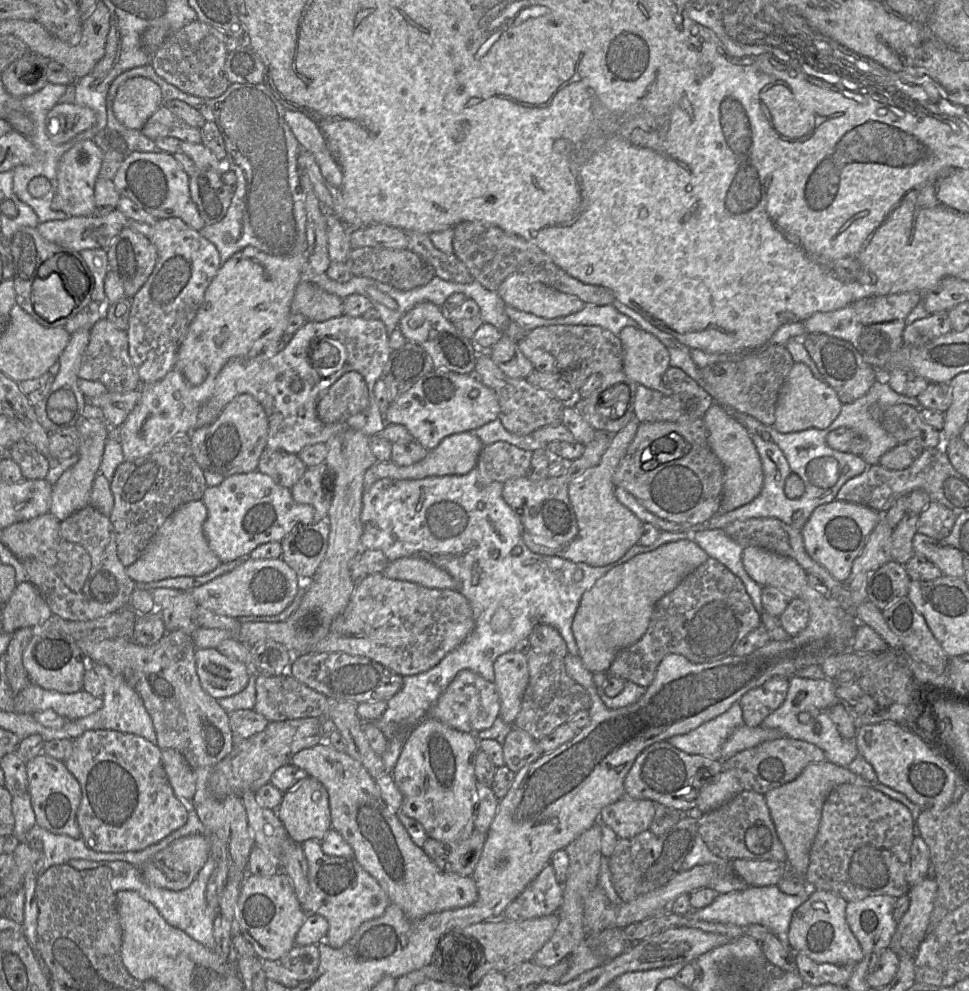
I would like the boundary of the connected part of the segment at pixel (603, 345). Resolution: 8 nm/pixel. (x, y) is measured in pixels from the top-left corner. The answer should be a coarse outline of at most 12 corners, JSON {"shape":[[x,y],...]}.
{"shape":[[599,326],[525,332],[555,358],[574,396],[589,376],[622,370],[620,339]]}

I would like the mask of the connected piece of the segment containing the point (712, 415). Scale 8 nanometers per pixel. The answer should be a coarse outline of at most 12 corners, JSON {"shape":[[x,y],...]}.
{"shape":[[713,403],[703,422],[724,466],[718,513],[762,490],[759,454],[746,428]]}

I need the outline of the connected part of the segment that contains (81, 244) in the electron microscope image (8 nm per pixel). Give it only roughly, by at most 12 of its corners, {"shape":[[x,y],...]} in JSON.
{"shape":[[116,209],[105,217],[40,223],[46,240],[70,250],[108,250],[127,227]]}

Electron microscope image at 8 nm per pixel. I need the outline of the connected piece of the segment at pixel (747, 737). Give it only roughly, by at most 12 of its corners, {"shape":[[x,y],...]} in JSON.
{"shape":[[742,725],[722,746],[721,761],[783,737],[778,729]]}

